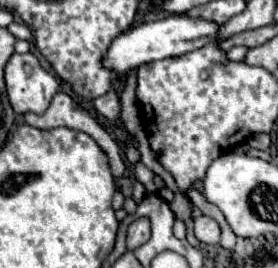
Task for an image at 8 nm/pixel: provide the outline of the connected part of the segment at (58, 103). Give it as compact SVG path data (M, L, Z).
M56 93L50 107L46 109L46 113L42 115L34 115L34 113L26 113L24 115L26 123L36 127L36 129L54 129L54 127L70 127L76 131L84 131L88 133L98 147L106 153L108 157L108 165L114 177L122 177L124 173L124 161L120 155L120 147L118 143L108 135L108 131L104 127L100 127L94 117L80 107L70 95L66 93Z

